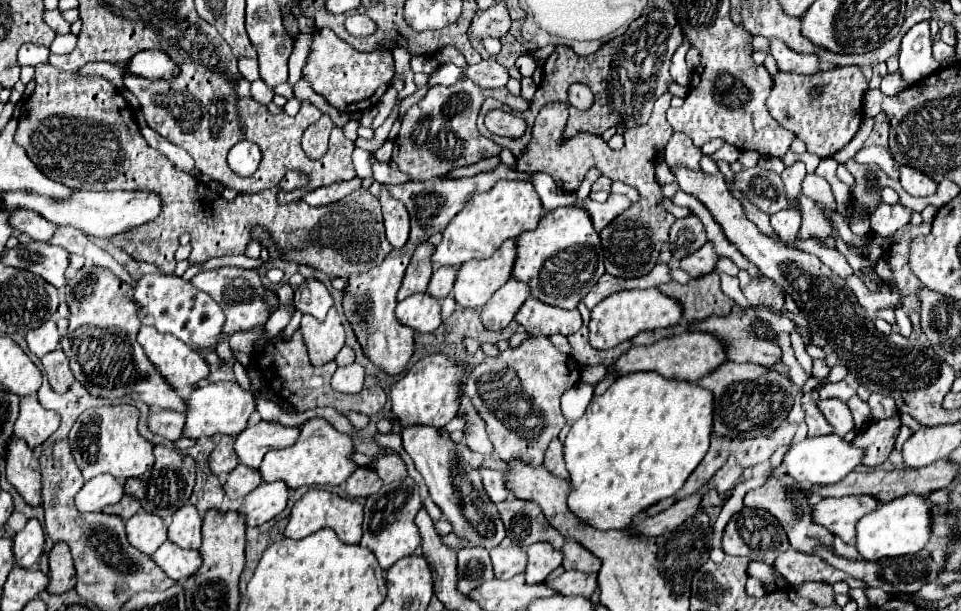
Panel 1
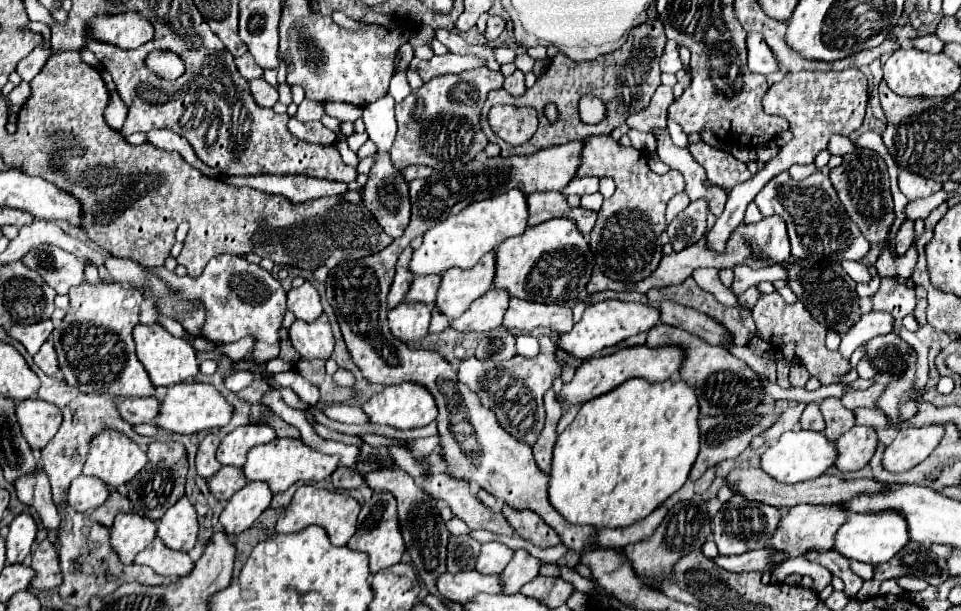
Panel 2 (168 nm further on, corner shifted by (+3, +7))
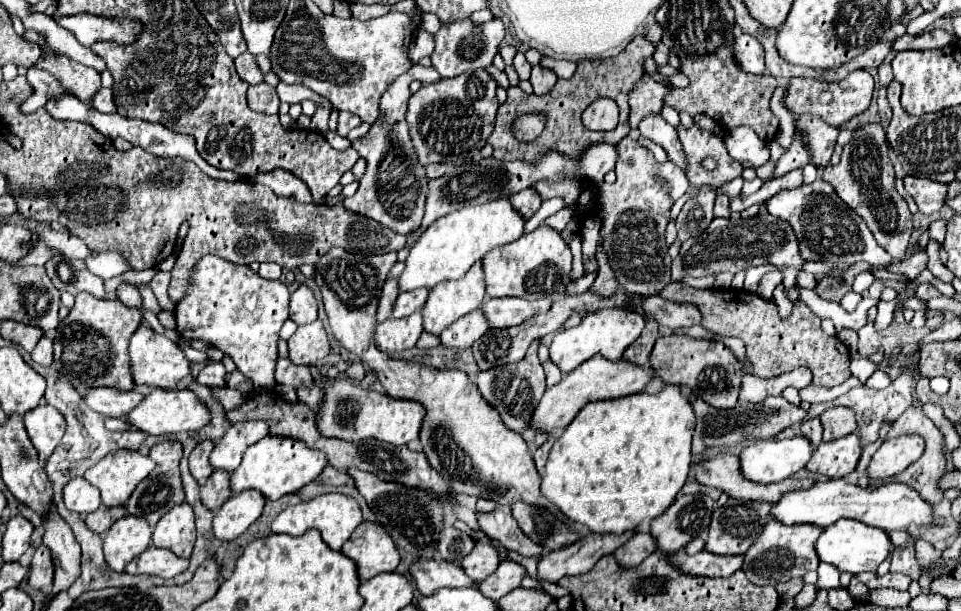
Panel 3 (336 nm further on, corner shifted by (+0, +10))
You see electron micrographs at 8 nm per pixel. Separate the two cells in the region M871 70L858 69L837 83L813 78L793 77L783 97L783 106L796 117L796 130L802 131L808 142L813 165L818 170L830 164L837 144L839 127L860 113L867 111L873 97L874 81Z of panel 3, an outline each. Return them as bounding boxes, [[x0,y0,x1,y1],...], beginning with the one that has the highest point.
[[783,69,874,128],[796,116,839,170]]

